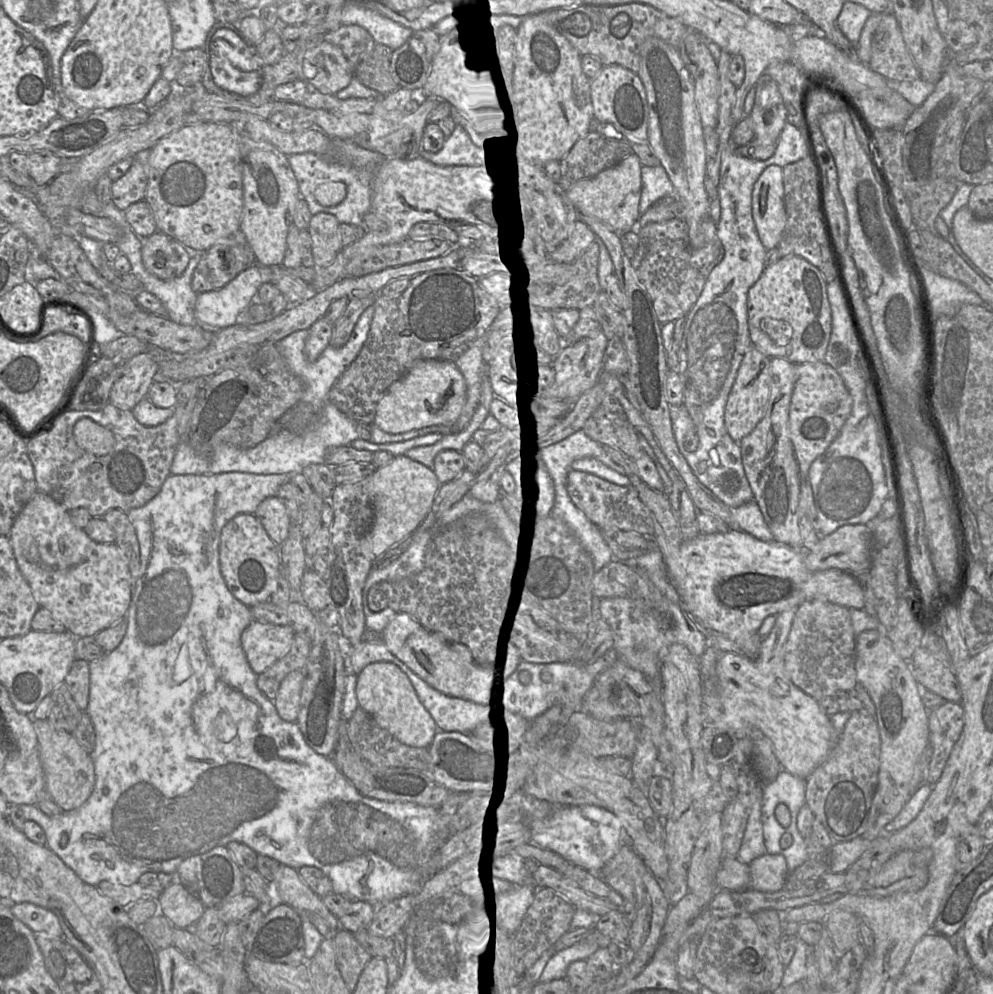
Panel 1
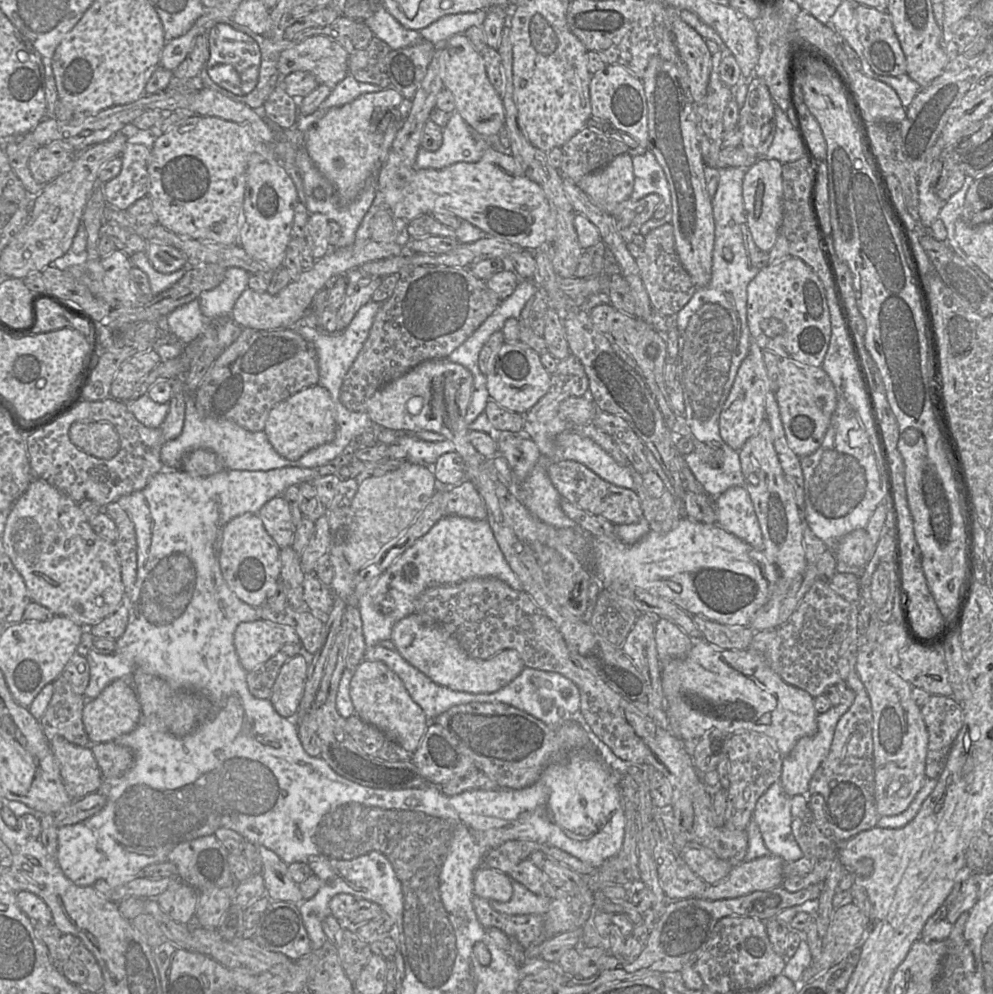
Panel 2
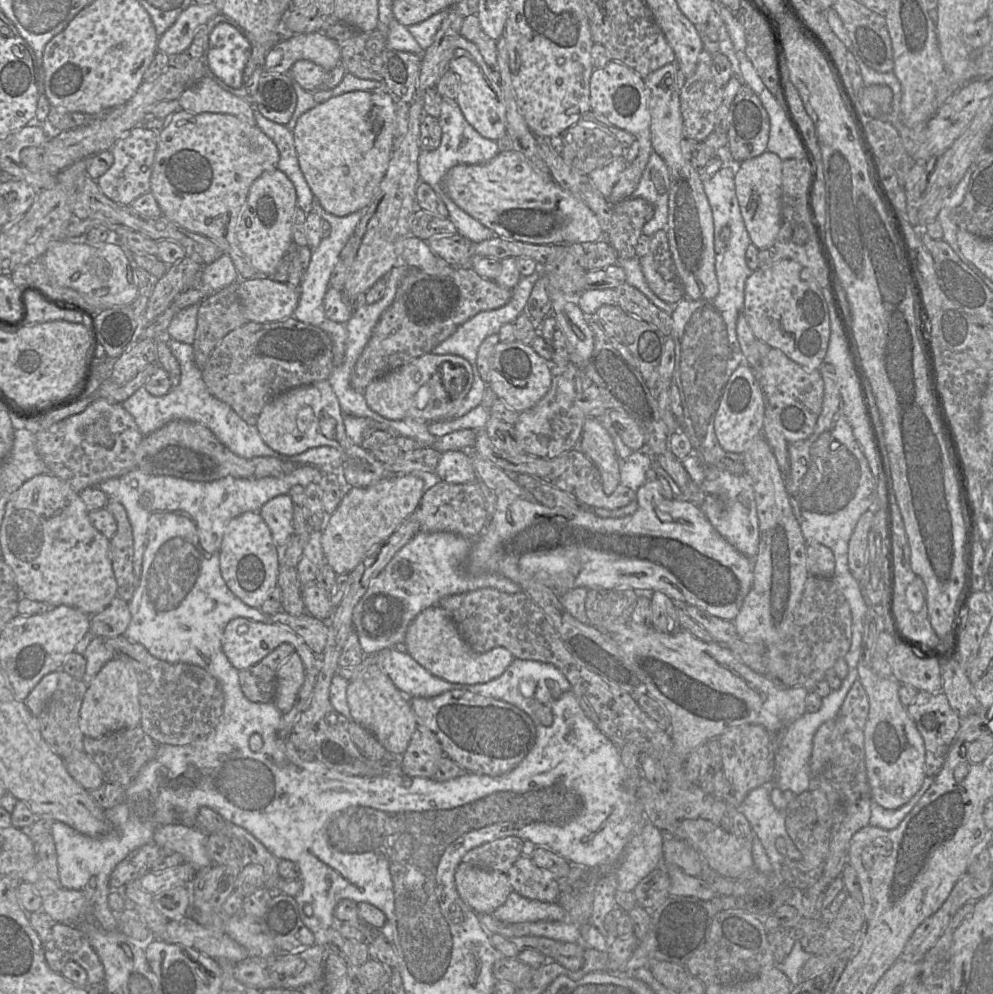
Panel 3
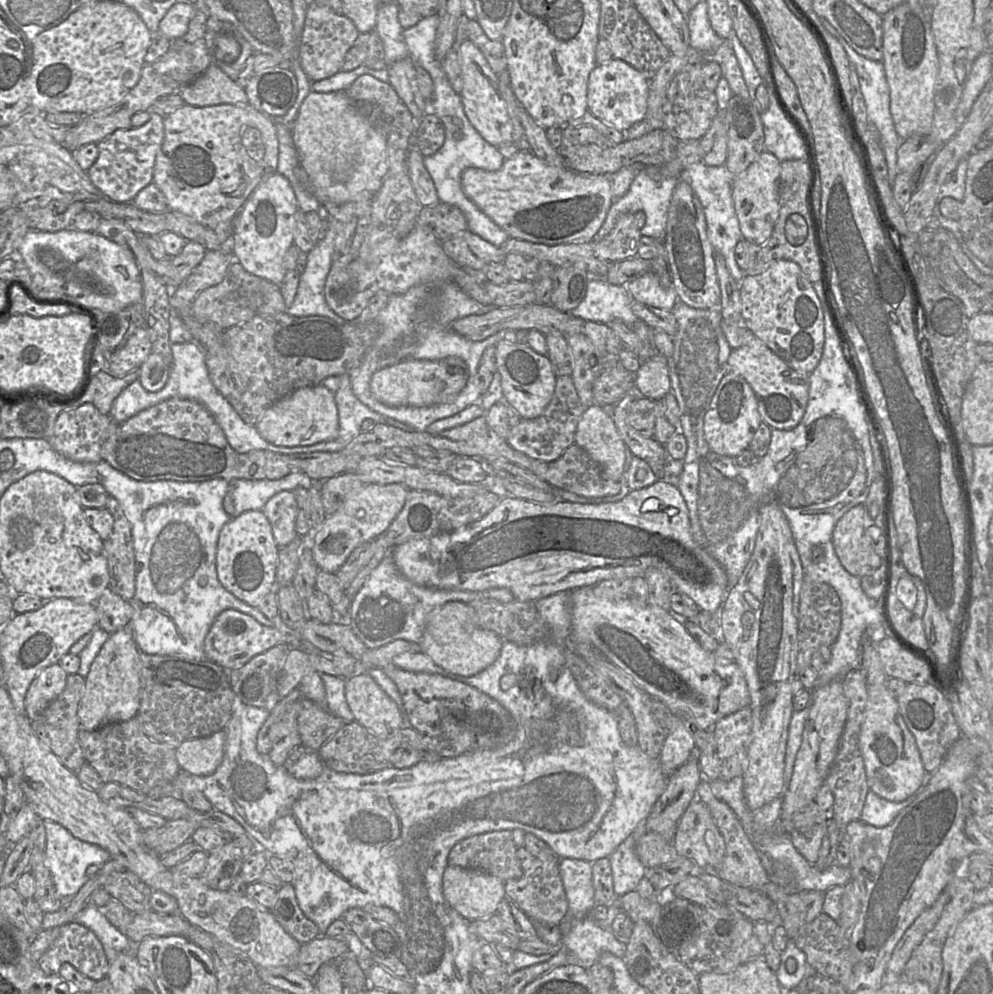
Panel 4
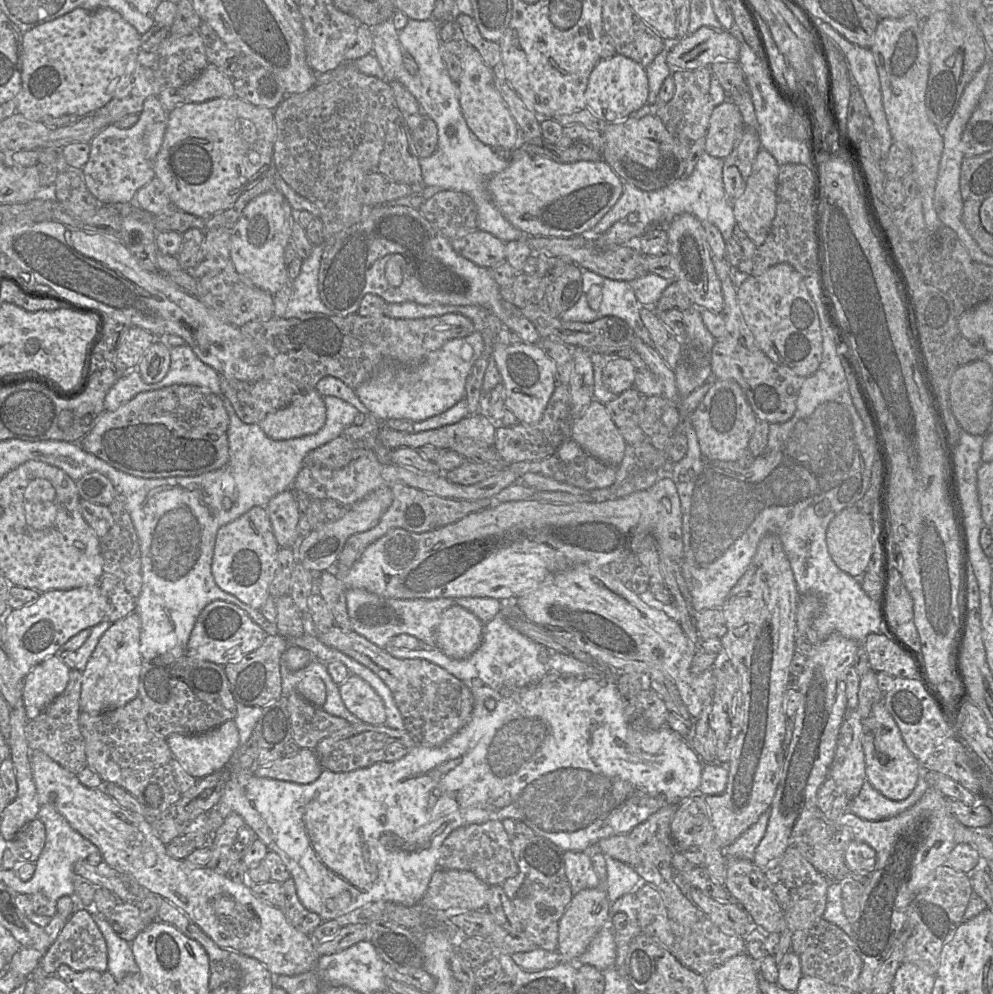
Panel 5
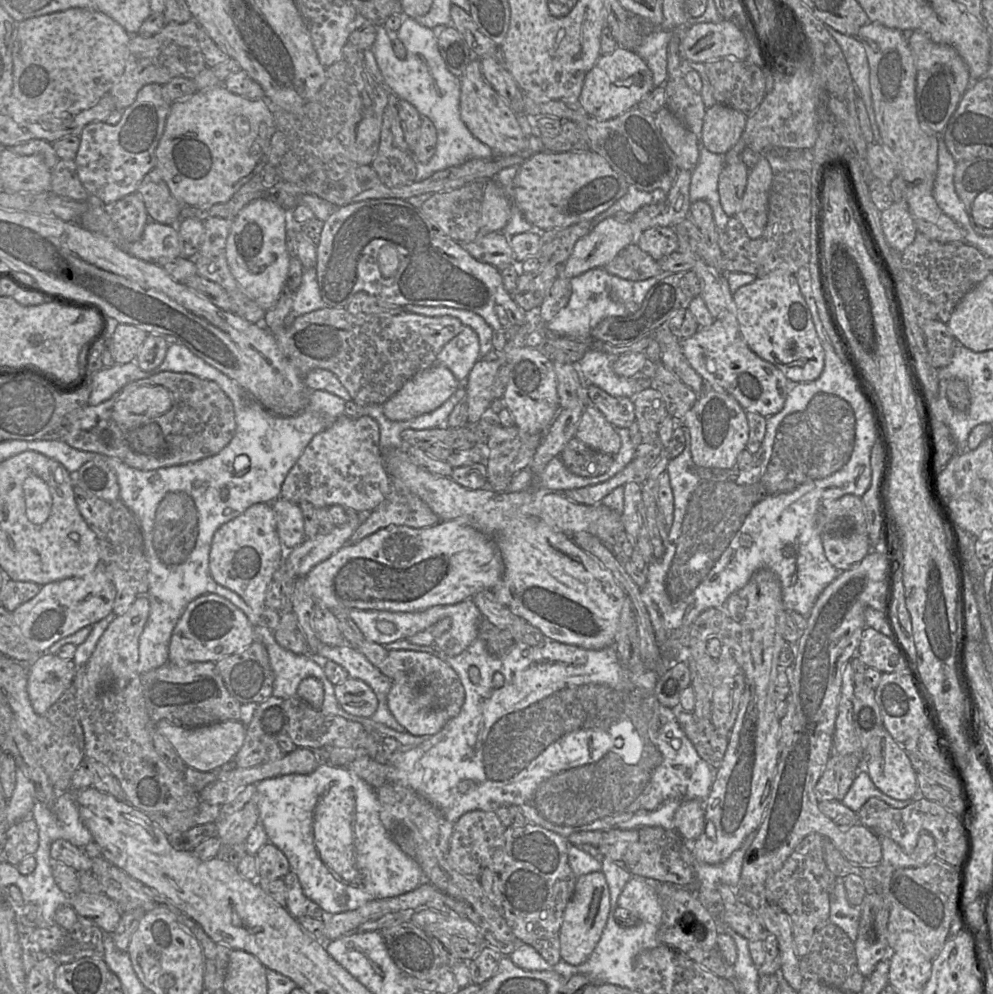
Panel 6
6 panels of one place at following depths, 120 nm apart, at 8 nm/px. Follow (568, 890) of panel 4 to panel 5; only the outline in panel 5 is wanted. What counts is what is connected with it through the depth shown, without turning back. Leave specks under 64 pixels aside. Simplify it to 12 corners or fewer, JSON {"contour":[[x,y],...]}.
{"contour":[[566,851],[565,874],[573,895],[601,886],[586,851]]}

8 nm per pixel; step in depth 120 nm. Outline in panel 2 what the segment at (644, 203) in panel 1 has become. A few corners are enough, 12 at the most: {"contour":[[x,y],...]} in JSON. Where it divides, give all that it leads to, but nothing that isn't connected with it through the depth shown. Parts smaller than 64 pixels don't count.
{"contour":[[649,149],[634,156],[630,199],[657,194],[667,207],[660,221],[642,225],[646,236],[671,222],[671,193],[665,172]]}

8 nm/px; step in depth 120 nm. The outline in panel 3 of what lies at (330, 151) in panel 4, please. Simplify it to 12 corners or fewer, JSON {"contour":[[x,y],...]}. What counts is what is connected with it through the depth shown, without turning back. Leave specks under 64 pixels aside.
{"contour":[[353,91],[292,131],[321,207],[368,207],[393,153],[390,92]]}

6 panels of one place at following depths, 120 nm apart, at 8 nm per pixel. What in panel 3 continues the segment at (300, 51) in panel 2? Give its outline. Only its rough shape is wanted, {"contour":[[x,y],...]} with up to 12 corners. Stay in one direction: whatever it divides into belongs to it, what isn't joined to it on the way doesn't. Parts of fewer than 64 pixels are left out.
{"contour":[[321,31],[288,34],[263,71],[288,73],[299,60],[329,72],[341,44]]}

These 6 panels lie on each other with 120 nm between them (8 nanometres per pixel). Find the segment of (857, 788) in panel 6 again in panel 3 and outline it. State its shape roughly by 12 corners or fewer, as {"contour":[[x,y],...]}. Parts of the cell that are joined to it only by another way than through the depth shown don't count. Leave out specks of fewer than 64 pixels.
{"contour":[[926,776],[921,788],[907,804],[884,809],[872,801],[869,826],[895,829],[930,788]]}

